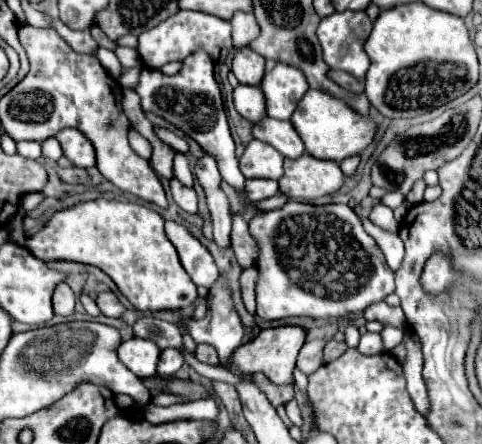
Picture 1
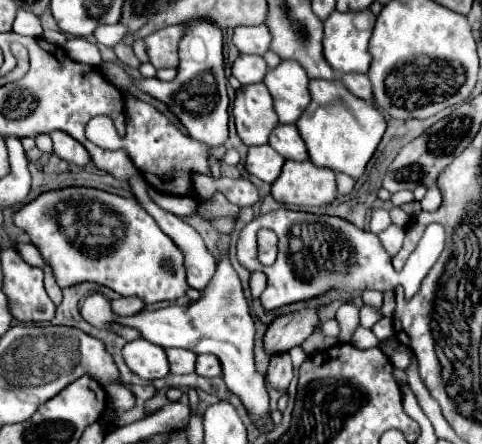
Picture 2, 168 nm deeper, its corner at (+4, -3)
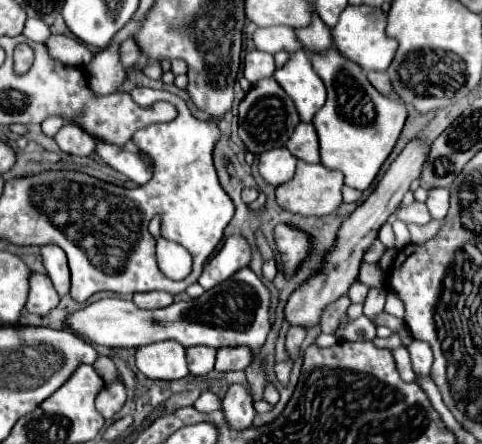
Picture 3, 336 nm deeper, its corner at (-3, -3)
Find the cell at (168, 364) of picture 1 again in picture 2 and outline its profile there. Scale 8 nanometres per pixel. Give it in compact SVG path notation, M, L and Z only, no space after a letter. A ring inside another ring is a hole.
M166 349L168 361L170 361L170 373L194 373L196 365L196 353L188 349Z

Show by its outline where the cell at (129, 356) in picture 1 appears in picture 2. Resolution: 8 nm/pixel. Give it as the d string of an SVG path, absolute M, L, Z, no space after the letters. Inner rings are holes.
M136 339L136 341L130 341L124 345L122 355L124 355L124 361L130 367L130 371L142 379L154 381L154 379L166 377L170 373L166 351L160 345Z

